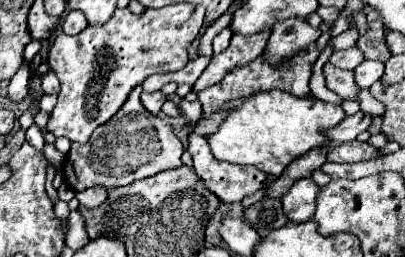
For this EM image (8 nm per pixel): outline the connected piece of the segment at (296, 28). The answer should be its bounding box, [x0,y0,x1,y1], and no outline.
[265,17,321,67]

